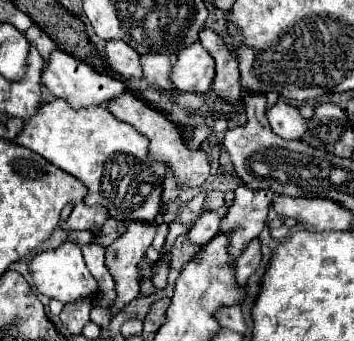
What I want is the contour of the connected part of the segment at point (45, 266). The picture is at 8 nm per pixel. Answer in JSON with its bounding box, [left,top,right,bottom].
[29,242,97,304]

